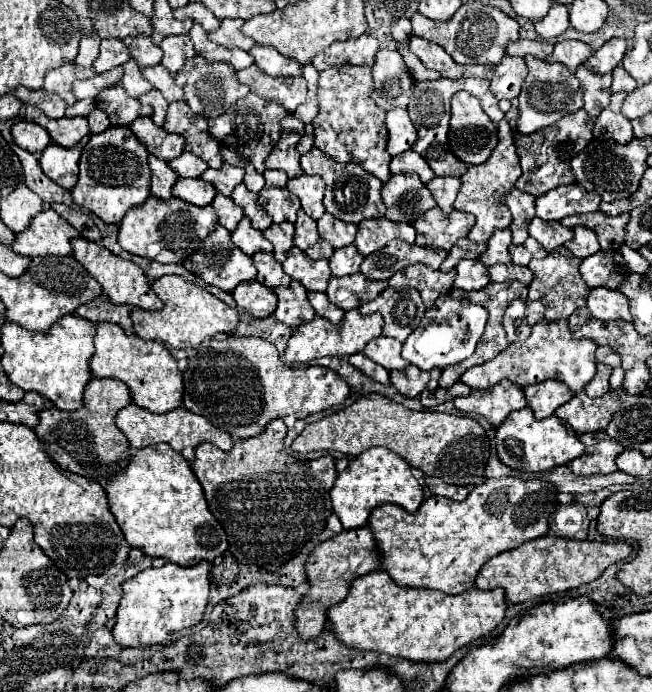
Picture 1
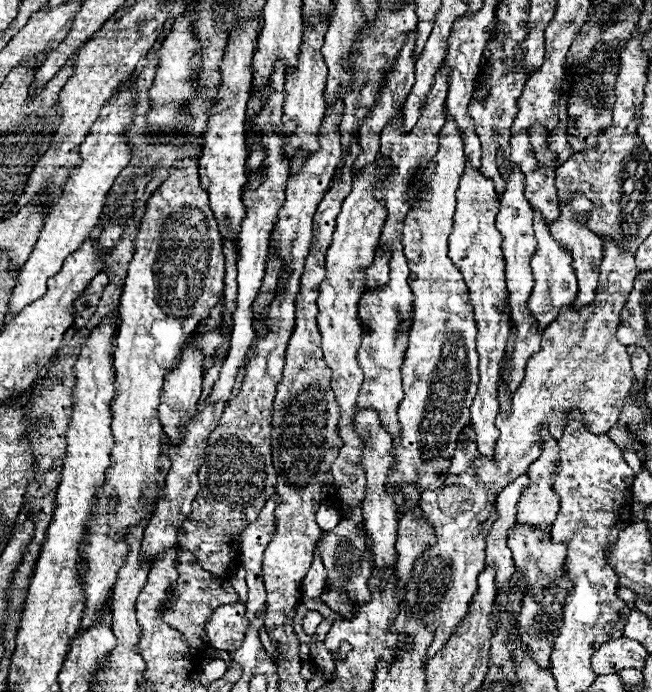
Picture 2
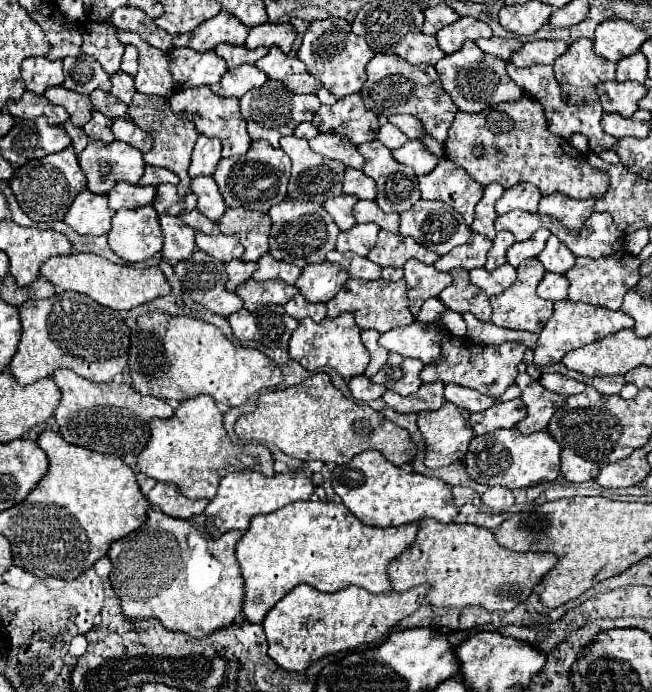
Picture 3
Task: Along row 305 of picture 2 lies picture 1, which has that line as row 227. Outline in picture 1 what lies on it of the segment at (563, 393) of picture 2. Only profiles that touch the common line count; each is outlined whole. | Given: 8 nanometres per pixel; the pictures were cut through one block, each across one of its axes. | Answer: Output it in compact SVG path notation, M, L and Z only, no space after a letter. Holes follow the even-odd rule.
M588 212L588 214L578 214L578 216L566 216L562 220L562 224L568 228L574 228L578 224L588 226L596 232L602 250L618 250L624 244L628 218L630 218L630 214L622 214L622 216L612 218L602 212Z

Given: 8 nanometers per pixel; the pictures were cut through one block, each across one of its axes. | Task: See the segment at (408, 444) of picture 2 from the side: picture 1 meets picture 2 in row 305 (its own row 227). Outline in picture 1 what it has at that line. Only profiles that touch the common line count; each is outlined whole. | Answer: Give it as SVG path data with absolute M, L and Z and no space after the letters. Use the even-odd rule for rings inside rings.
M438 206L422 214L416 222L416 244L418 246L428 246L428 248L440 248L450 252L452 246L460 240L466 238L470 228L474 226L474 216L464 214L464 212L450 212L444 214Z

